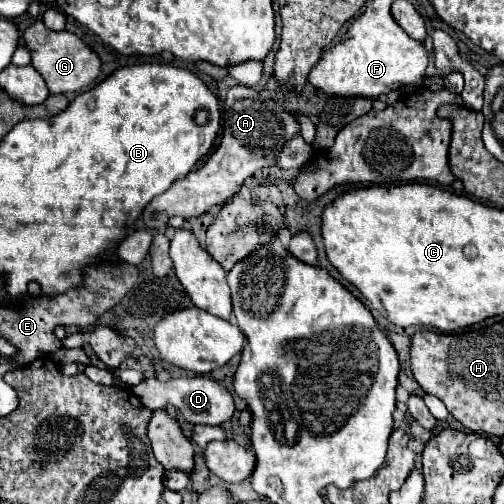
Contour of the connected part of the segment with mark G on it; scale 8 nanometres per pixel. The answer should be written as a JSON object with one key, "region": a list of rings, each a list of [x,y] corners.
{"region":[[[35,22],[31,28],[25,30],[23,34],[25,46],[31,52],[33,58],[33,68],[43,74],[51,94],[65,94],[65,92],[81,92],[89,84],[97,80],[101,74],[101,60],[97,52],[93,52],[81,38],[75,34],[63,30],[63,32],[53,32],[43,26],[43,22]]]}

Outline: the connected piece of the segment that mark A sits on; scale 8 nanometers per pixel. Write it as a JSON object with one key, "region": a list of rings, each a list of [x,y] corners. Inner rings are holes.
{"region":[[[231,86],[223,100],[223,138],[217,150],[209,156],[203,168],[189,172],[185,178],[175,180],[171,188],[155,196],[141,216],[145,216],[145,226],[157,230],[171,216],[201,216],[215,204],[225,204],[233,198],[237,188],[255,172],[265,166],[279,168],[301,168],[311,158],[313,148],[301,138],[299,124],[293,114],[289,114],[283,104],[273,98],[263,98],[257,90],[249,86]]]}

